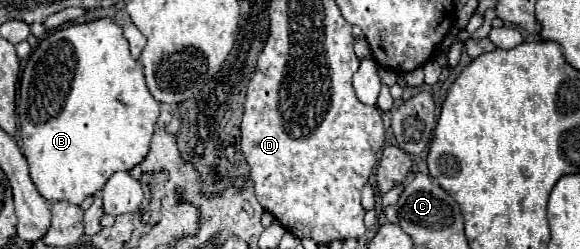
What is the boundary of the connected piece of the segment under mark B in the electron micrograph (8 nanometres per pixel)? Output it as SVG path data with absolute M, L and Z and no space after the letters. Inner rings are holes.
M99 18L99 20L93 20L93 22L65 26L61 30L55 30L53 34L49 34L45 40L39 42L39 46L31 52L29 62L27 62L27 66L23 68L23 74L21 74L17 114L19 115L23 154L25 154L27 162L29 162L31 180L37 186L39 194L45 200L51 200L51 202L53 200L69 200L71 204L81 204L87 196L93 196L95 192L99 192L105 186L105 182L117 170L131 170L133 166L137 166L139 162L143 162L143 158L149 152L149 142L151 142L153 128L155 128L157 116L159 116L159 102L149 94L149 90L145 86L141 64L137 64L137 60L133 60L133 56L129 54L129 44L127 44L127 40L123 36L123 28L119 24L115 24L111 18Z

